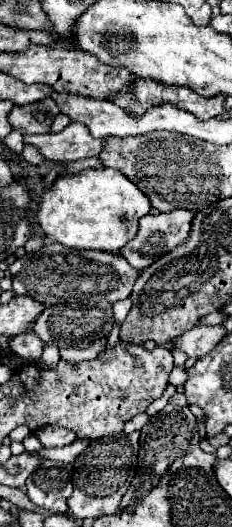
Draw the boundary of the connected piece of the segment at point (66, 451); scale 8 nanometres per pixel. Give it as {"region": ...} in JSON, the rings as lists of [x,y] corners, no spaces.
{"region":[[[78,438],[74,440],[70,446],[62,446],[62,448],[40,448],[36,454],[42,458],[50,458],[50,460],[58,460],[58,462],[74,462],[78,458],[78,454],[82,454],[82,450],[86,450],[90,444],[88,438]]]}

